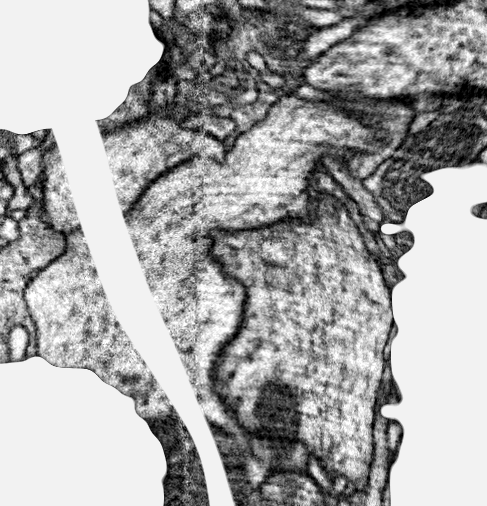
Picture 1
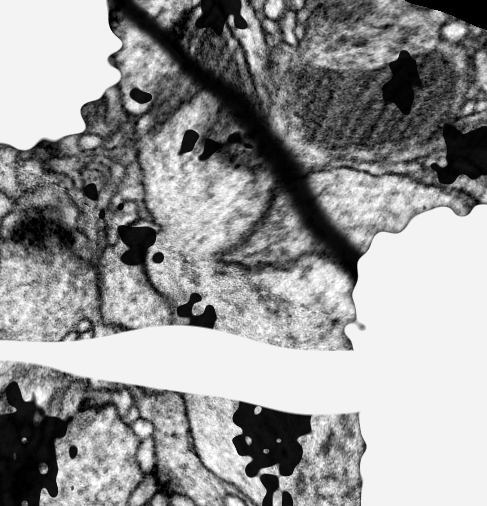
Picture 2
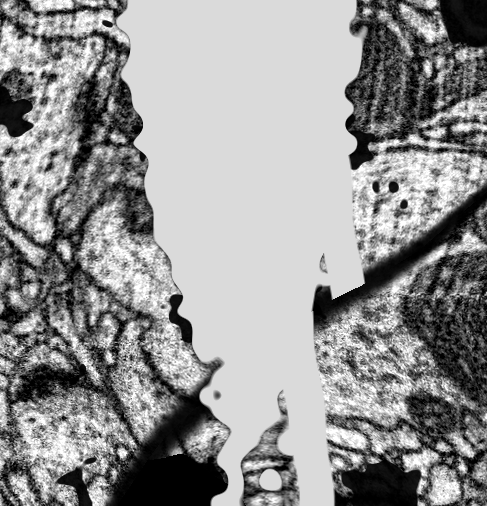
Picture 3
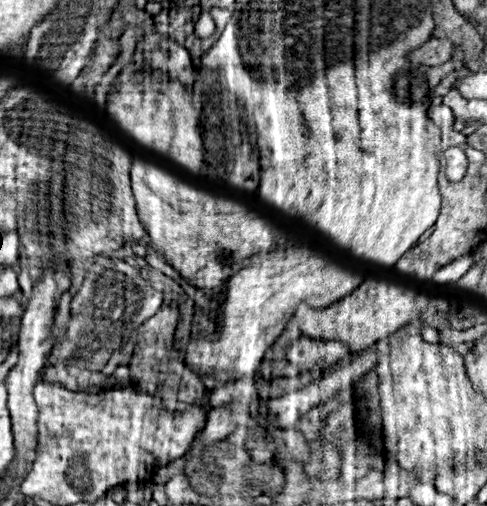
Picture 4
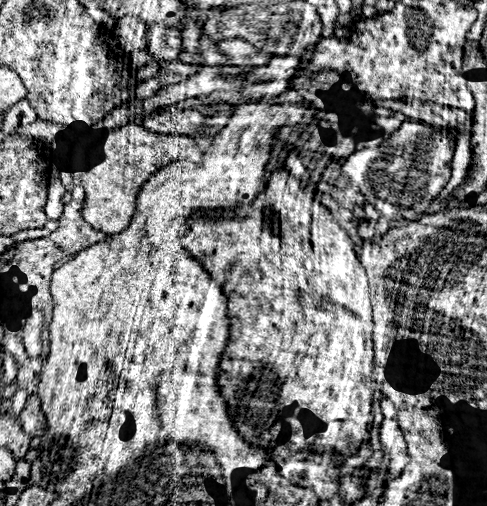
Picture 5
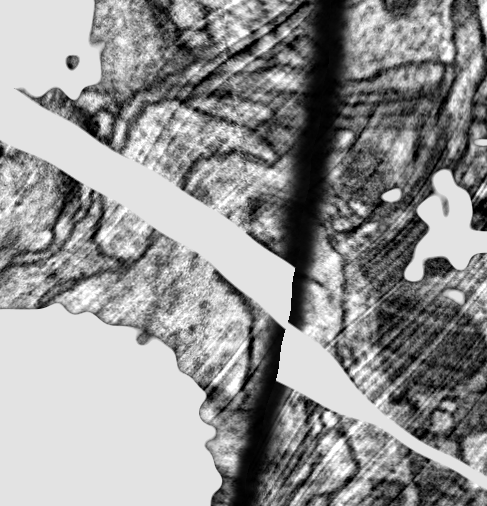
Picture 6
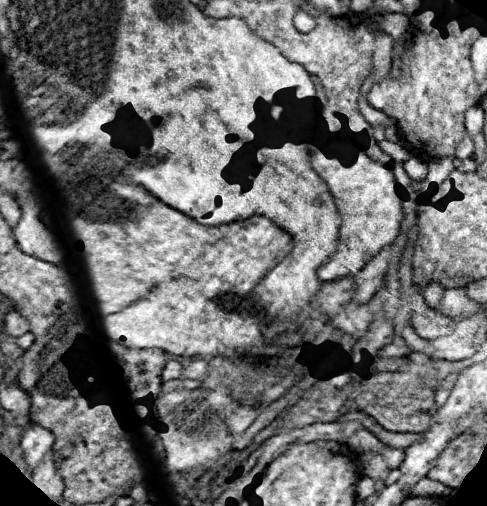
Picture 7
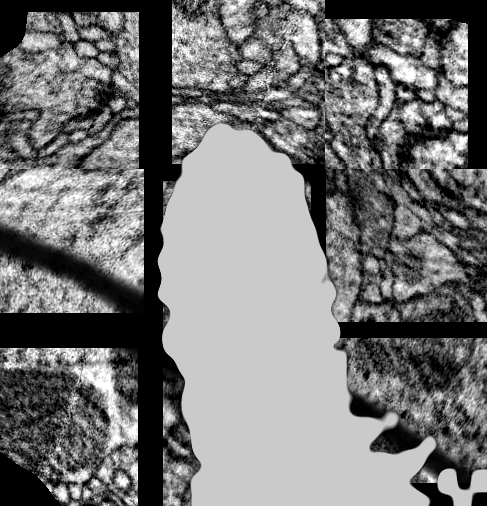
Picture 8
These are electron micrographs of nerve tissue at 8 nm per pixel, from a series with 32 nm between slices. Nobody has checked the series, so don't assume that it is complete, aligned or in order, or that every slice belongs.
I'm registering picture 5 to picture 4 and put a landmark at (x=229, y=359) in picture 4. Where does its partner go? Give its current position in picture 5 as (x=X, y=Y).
(x=269, y=113)

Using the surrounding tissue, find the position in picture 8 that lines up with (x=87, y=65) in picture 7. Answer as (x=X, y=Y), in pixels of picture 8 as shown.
(x=48, y=394)

